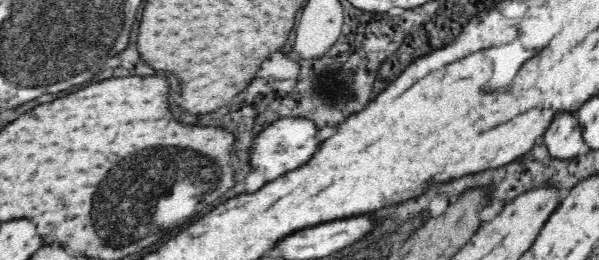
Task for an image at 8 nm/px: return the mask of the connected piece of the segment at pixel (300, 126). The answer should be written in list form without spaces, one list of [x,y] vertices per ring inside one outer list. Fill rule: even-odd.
[[[282,119],[272,123],[266,131],[260,133],[260,137],[254,139],[249,149],[251,169],[260,171],[268,182],[278,179],[286,172],[294,171],[317,152],[320,141],[316,138],[316,133],[319,130],[317,125],[308,119]]]

